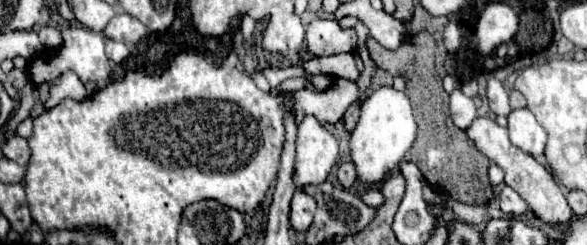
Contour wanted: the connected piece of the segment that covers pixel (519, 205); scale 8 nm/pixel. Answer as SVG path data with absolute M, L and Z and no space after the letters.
M504 187L504 191L500 193L498 201L500 201L500 209L502 209L504 213L508 213L508 215L522 217L522 215L530 213L528 203L526 203L520 195L516 195L516 191L510 189L510 187Z

